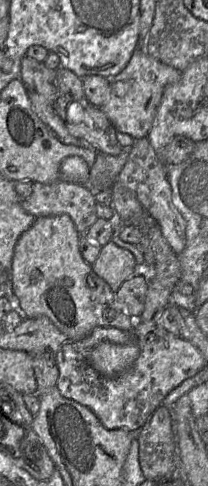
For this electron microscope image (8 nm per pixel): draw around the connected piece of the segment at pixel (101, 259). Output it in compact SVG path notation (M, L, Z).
M111 240L101 247L92 269L114 292L126 279L140 270L134 255Z

